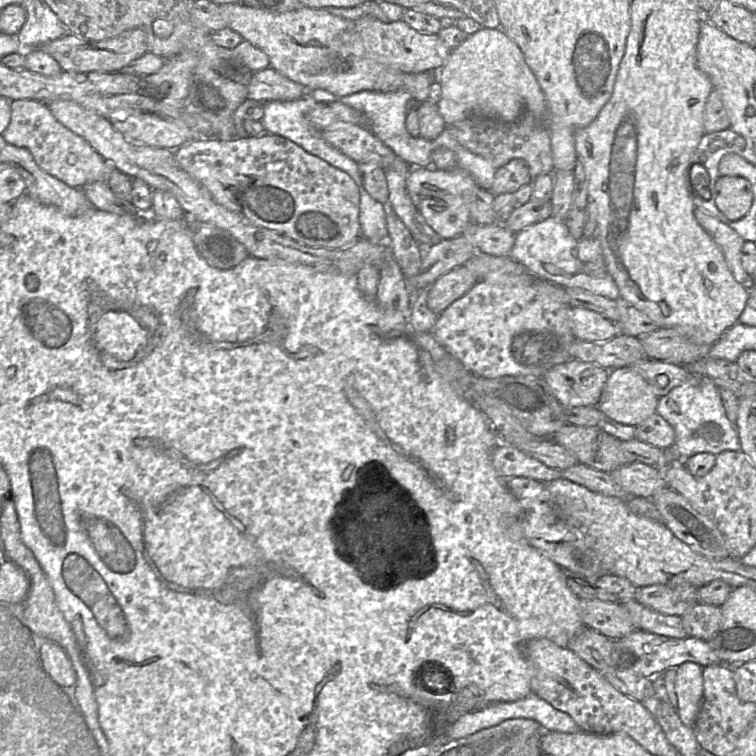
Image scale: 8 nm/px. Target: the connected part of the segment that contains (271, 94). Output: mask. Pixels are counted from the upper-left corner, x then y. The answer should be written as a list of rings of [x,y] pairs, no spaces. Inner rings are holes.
[[[270,67],[253,72],[248,86],[248,99],[260,102],[297,100],[306,94],[308,90],[303,85],[290,81]]]

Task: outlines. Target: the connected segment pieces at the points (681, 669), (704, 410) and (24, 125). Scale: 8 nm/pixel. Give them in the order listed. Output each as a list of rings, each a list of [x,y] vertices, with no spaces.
[[[684,662],[676,668],[676,711],[682,722],[693,728],[703,700],[703,667]]]
[[[692,377],[673,388],[667,395],[659,398],[656,411],[675,431],[674,445],[668,449],[674,451],[677,459],[703,452],[717,456],[723,451],[742,451],[736,427],[726,415],[720,387],[708,378]]]
[[[13,100],[10,107],[10,123],[1,135],[8,144],[27,149],[41,170],[73,188],[80,189],[96,181],[107,182],[114,166],[100,156],[85,139],[63,126],[45,103]]]

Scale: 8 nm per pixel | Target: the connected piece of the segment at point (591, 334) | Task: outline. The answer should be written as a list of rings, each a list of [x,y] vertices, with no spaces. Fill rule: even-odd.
[[[572,307],[570,322],[575,338],[587,342],[606,342],[619,334],[616,323],[581,307]]]

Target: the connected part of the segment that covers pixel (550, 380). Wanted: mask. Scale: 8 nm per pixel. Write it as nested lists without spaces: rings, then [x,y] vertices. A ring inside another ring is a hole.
[[[570,359],[552,367],[542,377],[564,407],[598,406],[610,371],[595,363]]]

